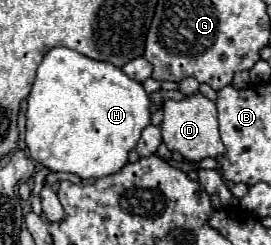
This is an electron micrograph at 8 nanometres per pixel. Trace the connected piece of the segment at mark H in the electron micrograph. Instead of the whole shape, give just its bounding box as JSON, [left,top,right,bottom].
[26,48,150,178]

